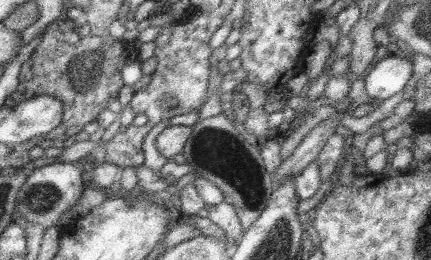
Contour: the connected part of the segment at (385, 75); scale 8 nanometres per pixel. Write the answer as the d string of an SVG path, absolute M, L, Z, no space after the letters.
M381 53L377 63L364 75L364 88L369 101L381 102L392 94L397 94L412 73L411 60Z

